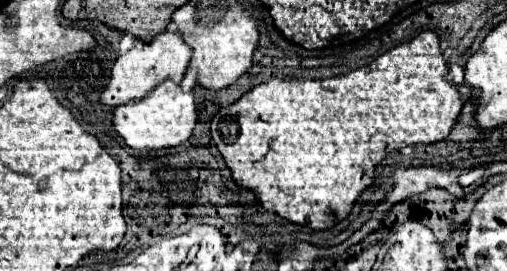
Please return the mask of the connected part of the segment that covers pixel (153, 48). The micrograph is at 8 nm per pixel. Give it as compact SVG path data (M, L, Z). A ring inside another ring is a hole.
M164 31L156 35L148 45L142 41L136 41L126 55L120 55L116 59L110 75L112 79L104 89L104 93L100 95L100 103L110 109L116 109L120 105L128 105L144 99L164 79L172 79L174 83L180 83L186 73L188 61L190 61L190 47L182 41L182 37L176 31Z

